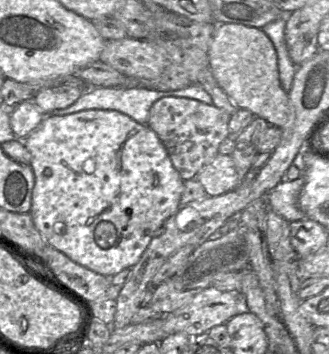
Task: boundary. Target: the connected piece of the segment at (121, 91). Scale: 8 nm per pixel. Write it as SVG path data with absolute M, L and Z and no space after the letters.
M193 84L188 87L176 90L159 91L156 89L146 88L142 86L88 86L82 92L78 99L68 107L55 109L50 114L67 115L77 111L86 109L113 109L127 114L135 121L146 124L148 120L151 105L159 98L165 96L187 97L201 101L206 104L213 104L211 96L199 84Z

